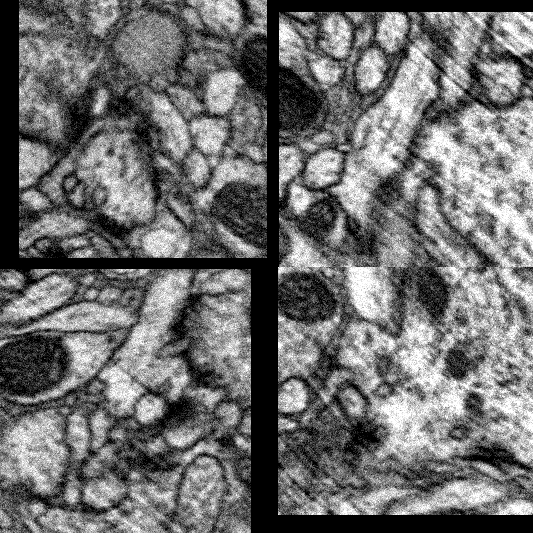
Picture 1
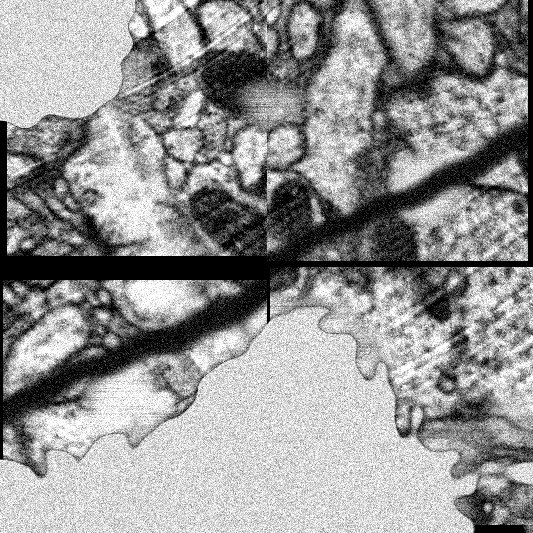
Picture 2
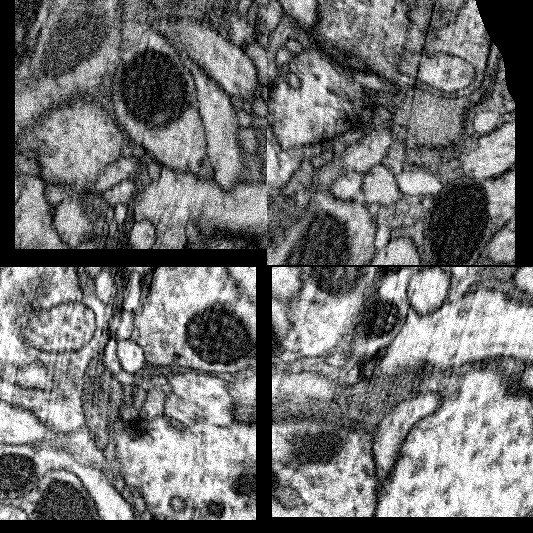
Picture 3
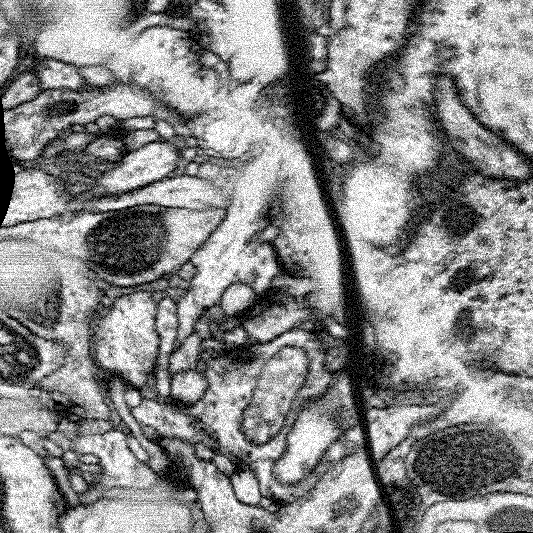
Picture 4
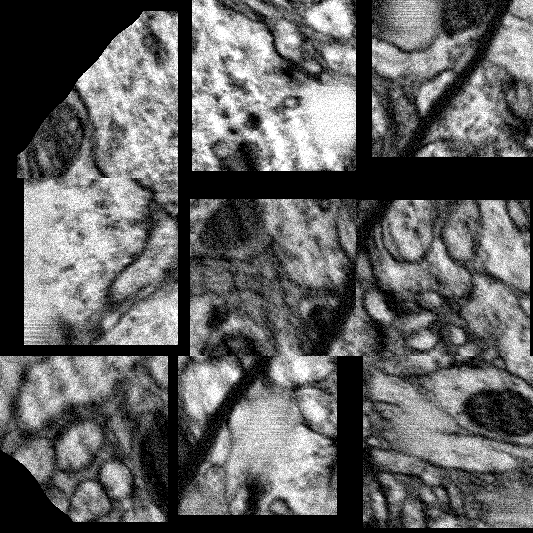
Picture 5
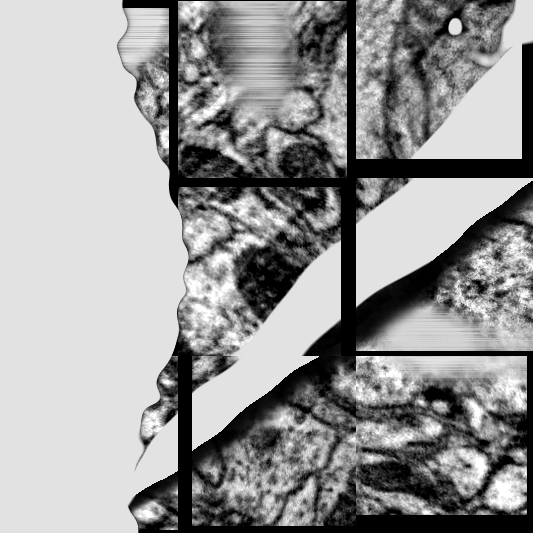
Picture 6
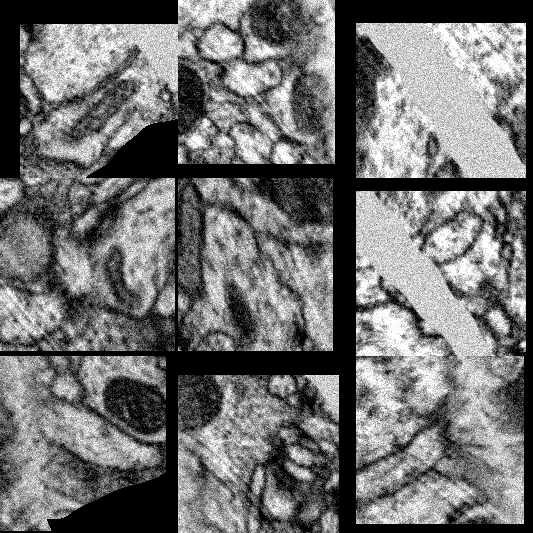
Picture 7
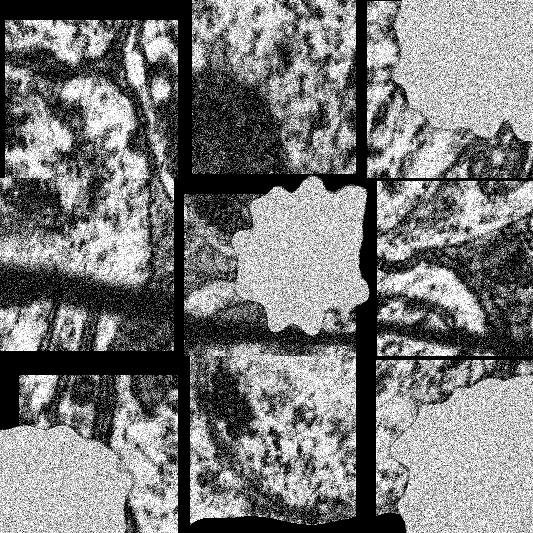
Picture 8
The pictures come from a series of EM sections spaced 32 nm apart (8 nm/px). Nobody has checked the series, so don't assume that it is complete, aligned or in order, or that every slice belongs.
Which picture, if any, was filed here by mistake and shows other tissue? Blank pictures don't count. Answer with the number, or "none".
8

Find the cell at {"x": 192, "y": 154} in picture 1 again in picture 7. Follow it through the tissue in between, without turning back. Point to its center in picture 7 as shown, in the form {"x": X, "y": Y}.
{"x": 287, "y": 151}

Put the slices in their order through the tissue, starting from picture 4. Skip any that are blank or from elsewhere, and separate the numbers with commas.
4, 1, 3, 2, 5, 6, 7

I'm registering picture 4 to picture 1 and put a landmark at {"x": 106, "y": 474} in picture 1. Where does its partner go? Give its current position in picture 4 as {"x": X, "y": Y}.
{"x": 191, "y": 366}

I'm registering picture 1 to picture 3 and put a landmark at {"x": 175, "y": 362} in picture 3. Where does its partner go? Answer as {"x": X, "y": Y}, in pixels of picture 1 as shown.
{"x": 323, "y": 346}

